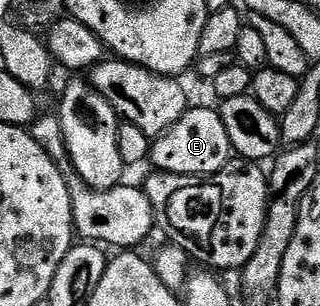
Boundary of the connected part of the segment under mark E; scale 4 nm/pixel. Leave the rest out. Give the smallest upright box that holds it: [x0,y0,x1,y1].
[149,107,233,179]

